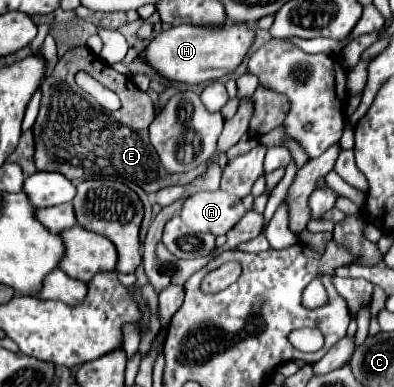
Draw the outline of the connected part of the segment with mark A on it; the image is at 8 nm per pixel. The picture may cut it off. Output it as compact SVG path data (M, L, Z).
M200 191L186 199L180 217L200 233L226 235L244 217L242 201L224 191Z

